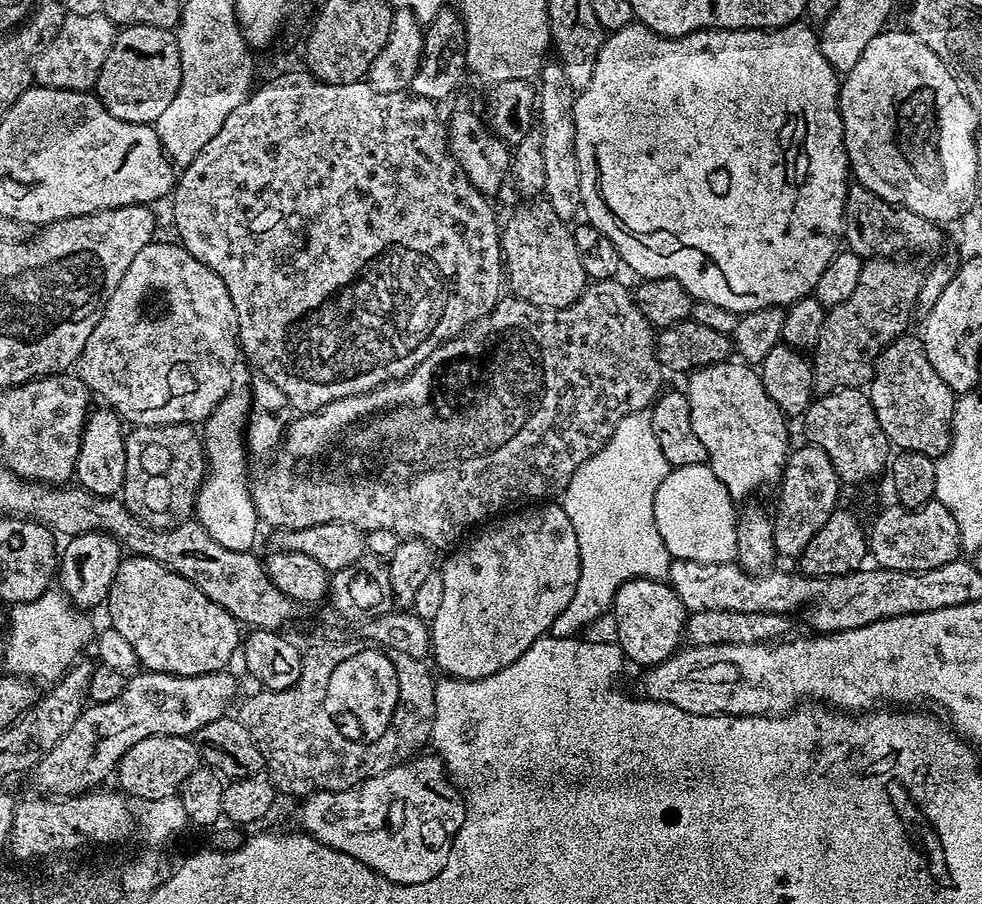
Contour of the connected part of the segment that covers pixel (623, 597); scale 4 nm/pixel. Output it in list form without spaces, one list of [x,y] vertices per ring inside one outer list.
[[[659,579],[628,580],[616,594],[614,611],[618,622],[618,643],[631,663],[633,660],[639,666],[660,664],[675,655],[685,639],[690,613],[671,583]]]

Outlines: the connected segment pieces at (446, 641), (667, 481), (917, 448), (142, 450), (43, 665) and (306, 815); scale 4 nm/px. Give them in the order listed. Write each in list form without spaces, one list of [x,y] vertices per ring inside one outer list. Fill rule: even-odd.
[[[548,502],[543,506],[532,506],[529,508],[532,508],[529,512],[520,512],[517,516],[509,515],[507,517],[509,520],[506,521],[505,524],[500,524],[497,528],[492,528],[489,532],[482,533],[477,540],[469,539],[467,543],[460,546],[465,546],[465,548],[457,547],[455,549],[457,552],[454,553],[445,564],[443,561],[444,598],[442,610],[438,610],[438,614],[430,622],[430,631],[432,633],[430,656],[431,659],[436,659],[437,666],[444,671],[441,673],[447,674],[449,677],[457,680],[481,680],[490,674],[498,674],[498,670],[510,666],[518,657],[526,654],[528,647],[530,647],[539,636],[545,635],[545,633],[551,629],[552,623],[562,614],[566,606],[571,602],[571,599],[574,598],[580,576],[580,536],[576,533],[574,522],[568,516],[568,509],[561,505],[559,508],[556,502]]]
[[[711,465],[671,469],[656,491],[655,516],[659,533],[673,559],[729,564],[739,559],[742,534],[738,530],[736,500]]]
[[[912,335],[899,336],[883,352],[866,391],[874,412],[878,414],[878,422],[884,427],[889,441],[895,447],[897,444],[897,449],[939,458],[947,455],[953,444],[952,415],[958,396],[946,382],[942,382],[938,370],[930,366],[923,339]]]
[[[146,424],[133,427],[130,435],[127,437],[126,443],[128,446],[128,453],[126,454],[126,480],[124,491],[122,493],[123,499],[127,501],[129,505],[135,506],[139,509],[141,513],[149,512],[150,515],[157,516],[160,520],[172,520],[168,522],[187,521],[189,517],[193,515],[196,507],[196,498],[200,494],[200,485],[203,484],[206,479],[206,453],[201,433],[190,424]]]
[[[49,590],[29,604],[17,604],[10,612],[12,637],[8,640],[8,664],[24,678],[41,676],[55,682],[68,671],[76,655],[93,639],[92,624],[60,590]]]
[[[435,754],[417,755],[415,758],[409,759],[406,764],[399,764],[390,770],[386,770],[380,776],[371,776],[369,780],[364,780],[361,784],[357,784],[355,788],[347,788],[341,792],[318,792],[305,795],[304,801],[300,804],[300,809],[296,812],[296,820],[299,831],[305,836],[312,836],[319,844],[330,846],[334,850],[338,850],[342,854],[346,854],[350,858],[354,858],[358,862],[365,864],[367,868],[373,868],[374,871],[380,873],[381,876],[387,878],[395,884],[425,884],[430,882],[430,878],[434,878],[448,864],[448,859],[452,853],[452,845],[456,843],[456,831],[462,826],[464,821],[464,809],[466,807],[464,797],[459,788],[450,779],[449,773],[446,771],[444,761]]]

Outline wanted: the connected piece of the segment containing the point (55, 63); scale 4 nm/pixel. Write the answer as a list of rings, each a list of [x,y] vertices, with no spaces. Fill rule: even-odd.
[[[68,14],[64,17],[62,30],[44,47],[44,53],[37,56],[34,80],[39,87],[57,88],[67,92],[88,92],[95,89],[102,66],[110,54],[118,35],[117,25],[110,18],[98,14]]]

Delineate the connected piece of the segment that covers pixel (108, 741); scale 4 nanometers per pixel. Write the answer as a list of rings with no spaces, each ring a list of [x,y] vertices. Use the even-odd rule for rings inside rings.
[[[140,670],[125,683],[124,692],[114,702],[102,702],[101,704],[89,703],[84,712],[78,718],[78,722],[38,762],[34,769],[36,784],[41,793],[52,798],[63,798],[66,796],[79,796],[82,792],[90,792],[101,787],[100,784],[108,775],[115,773],[120,766],[120,760],[134,746],[134,742],[142,742],[142,738],[151,736],[187,736],[195,737],[206,726],[206,722],[214,722],[219,716],[229,711],[232,699],[236,696],[236,680],[231,676],[231,671],[211,672],[201,676],[175,676],[165,672],[150,672]]]

